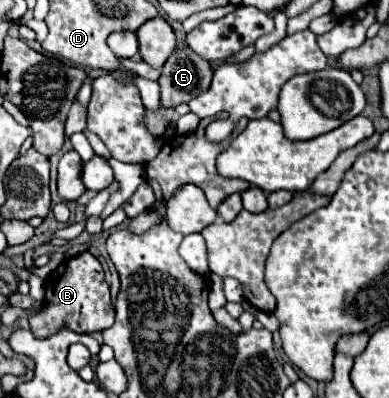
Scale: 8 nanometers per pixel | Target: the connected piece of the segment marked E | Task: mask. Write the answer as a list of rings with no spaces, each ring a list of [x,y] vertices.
[[[176,47],[174,53],[162,67],[158,79],[162,91],[162,105],[176,107],[198,97],[202,91],[208,91],[214,69],[206,59],[194,55],[190,47]]]

